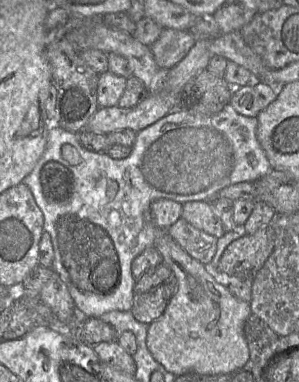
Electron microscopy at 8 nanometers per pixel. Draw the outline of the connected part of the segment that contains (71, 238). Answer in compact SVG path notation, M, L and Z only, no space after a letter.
M230 104L213 115L191 114L187 111L173 110L168 115L137 133L128 157L124 159L113 159L106 153L95 153L86 150L80 144L78 134L66 131L52 123L48 130L44 153L22 182L29 187L37 206L43 213L43 229L49 233L54 251L52 269L67 286L78 313L83 314L85 317L99 318L103 313L109 311L131 310L134 297L134 284L136 281L131 270L132 262L144 250L154 247L156 229L159 229L151 216L150 206L152 202L158 199L170 199L180 204L189 201L209 201L216 197L219 191L225 187L241 182L255 182L272 170L267 155L257 139L257 125L257 117L240 115Z

